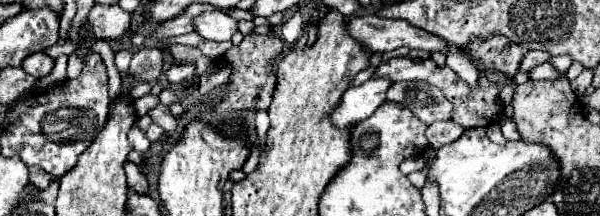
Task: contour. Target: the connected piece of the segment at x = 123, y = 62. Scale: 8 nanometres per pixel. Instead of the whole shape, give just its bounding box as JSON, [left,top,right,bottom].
[114,50,133,72]

